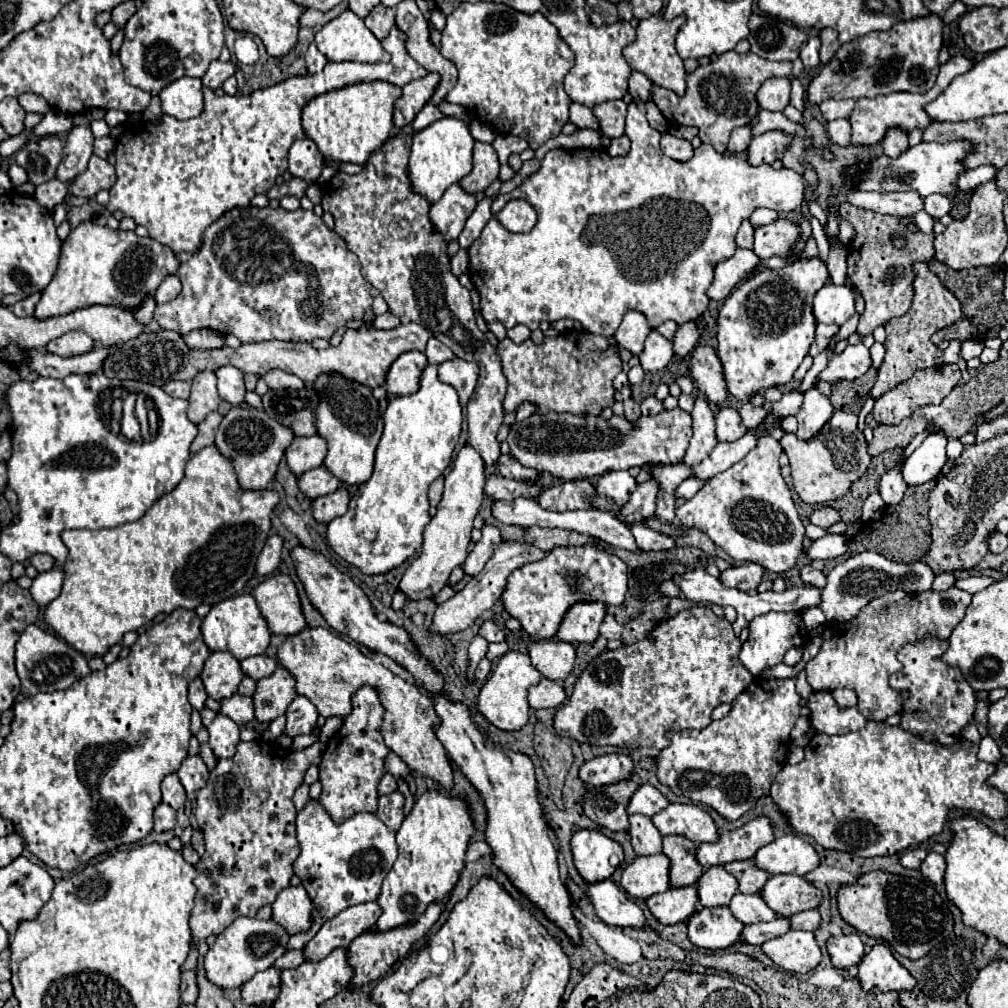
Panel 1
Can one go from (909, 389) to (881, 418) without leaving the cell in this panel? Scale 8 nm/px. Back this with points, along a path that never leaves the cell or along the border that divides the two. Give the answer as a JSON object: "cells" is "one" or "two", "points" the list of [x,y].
{"cells":"one","points":[[884,412]]}

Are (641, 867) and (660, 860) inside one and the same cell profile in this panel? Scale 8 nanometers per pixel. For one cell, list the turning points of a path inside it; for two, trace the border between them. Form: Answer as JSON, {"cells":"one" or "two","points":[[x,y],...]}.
{"cells":"one","points":[[651,869]]}

